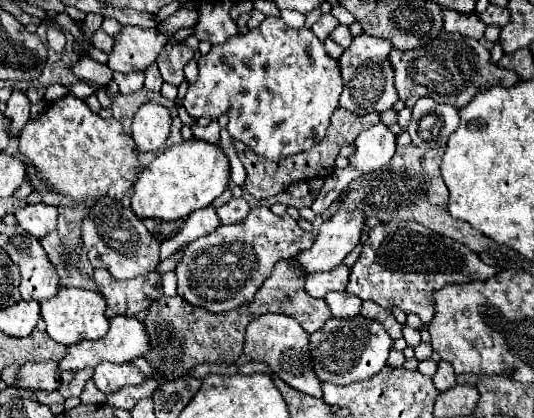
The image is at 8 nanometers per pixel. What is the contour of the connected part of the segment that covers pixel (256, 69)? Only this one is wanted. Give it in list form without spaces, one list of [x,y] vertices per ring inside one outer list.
[[[268,16],[256,30],[232,36],[222,46],[212,46],[212,50],[198,62],[198,80],[190,84],[184,98],[184,108],[194,118],[218,118],[228,116],[228,132],[234,140],[242,140],[258,156],[268,160],[280,160],[318,144],[330,124],[332,112],[338,108],[338,98],[342,94],[340,66],[332,60],[324,44],[308,28],[290,28],[282,18]]]

